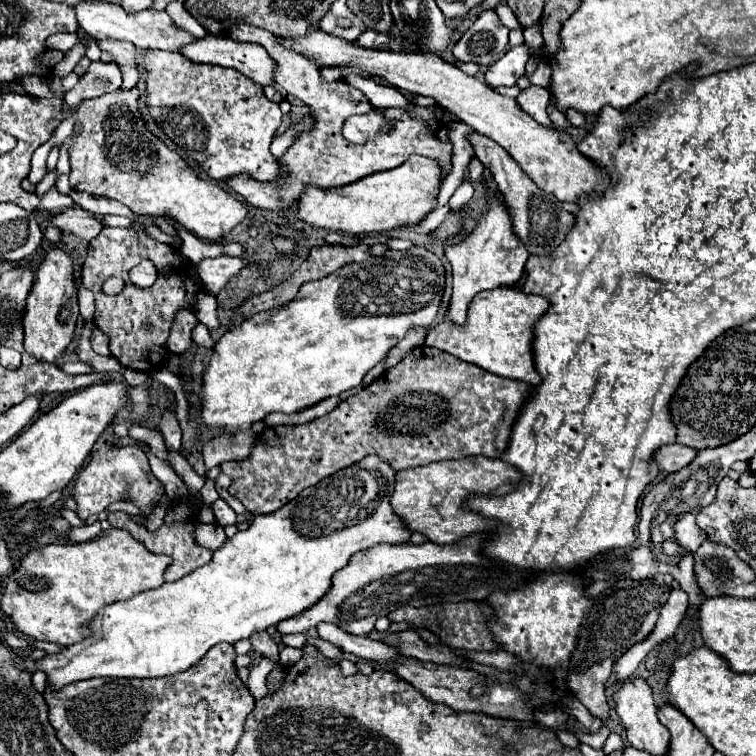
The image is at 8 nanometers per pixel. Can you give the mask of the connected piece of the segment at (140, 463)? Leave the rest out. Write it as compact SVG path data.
M102 445L90 455L88 465L76 477L72 497L78 503L76 515L84 521L92 515L100 515L104 509L108 509L108 505L118 501L134 503L140 509L140 515L148 517L160 499L160 491L162 491L162 483L152 475L148 457L140 447Z

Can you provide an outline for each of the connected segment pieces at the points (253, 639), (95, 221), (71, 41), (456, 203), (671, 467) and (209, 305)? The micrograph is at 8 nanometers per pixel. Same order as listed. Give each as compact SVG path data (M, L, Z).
M258 631L258 633L250 635L250 643L260 655L264 655L268 659L278 659L278 645L268 635L268 631Z
M78 205L64 209L58 215L52 215L50 223L56 225L60 231L74 233L74 235L78 235L80 239L86 239L86 241L92 241L98 235L98 231L102 229L100 219L94 217L90 211L78 207Z
M56 33L56 35L50 35L46 45L50 49L58 49L58 51L70 51L76 43L80 41L80 35L78 33Z
M464 179L464 183L450 197L450 209L452 211L460 211L470 199L472 199L472 185L470 185L468 179Z
M674 443L674 445L664 445L664 447L660 447L660 449L656 451L654 459L656 459L656 463L660 465L660 469L662 469L664 473L674 473L674 471L680 471L680 469L688 467L688 465L694 461L696 453L698 453L698 451L692 449L692 447Z
M200 291L195 299L195 315L198 321L206 325L209 330L218 328L220 323L218 320L216 296L207 291Z

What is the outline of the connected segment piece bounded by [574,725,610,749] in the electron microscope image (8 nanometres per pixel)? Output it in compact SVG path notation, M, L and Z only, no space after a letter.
M604 725L598 733L582 733L582 731L574 731L574 735L576 735L584 745L590 745L590 747L594 747L594 749L602 749L604 743L606 743L606 739L608 739L608 735L610 735L610 731L608 731L608 727Z

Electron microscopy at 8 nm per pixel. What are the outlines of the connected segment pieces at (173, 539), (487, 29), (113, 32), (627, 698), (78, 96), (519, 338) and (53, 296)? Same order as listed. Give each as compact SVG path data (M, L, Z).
M122 511L110 513L110 515L108 515L108 521L112 523L112 527L128 529L128 533L130 533L136 541L140 541L148 551L152 551L152 553L156 553L156 555L168 555L168 557L172 557L172 563L170 563L170 567L168 567L168 569L166 569L166 573L164 573L164 579L166 579L166 581L176 581L176 579L180 579L180 577L188 575L190 571L194 571L194 569L202 567L204 563L208 563L208 561L210 561L210 557L212 557L212 553L210 553L208 549L202 549L200 545L196 545L194 537L192 537L192 525L194 525L194 521L192 521L192 519L190 519L190 521L186 521L186 523L162 525L156 533L148 533L148 531L146 531L146 527L142 527L142 525L134 523L134 521L132 521L126 513L122 513Z
M494 9L482 11L474 25L454 45L452 53L458 61L472 61L482 67L496 63L508 49L510 29L500 23Z
M82 1L74 7L78 25L92 37L92 39L118 39L130 41L138 49L164 49L164 51L178 51L182 45L194 41L194 37L178 27L174 27L172 19L164 11L140 11L128 15L120 5L110 1Z
M630 677L630 679L626 679L626 683L618 683L616 693L614 693L614 707L626 727L626 735L628 735L628 741L632 747L648 751L652 755L666 755L670 735L668 735L668 729L658 721L658 715L656 715L658 709L654 705L652 689L646 683L646 679Z
M92 61L86 73L76 83L76 87L64 95L64 103L68 103L70 107L78 107L80 101L112 93L120 89L120 85L122 85L122 73L116 63Z
M514 287L482 291L472 299L464 325L450 323L450 319L440 321L438 325L430 327L426 345L446 351L472 365L478 365L498 377L524 381L536 387L542 379L536 373L532 359L532 325L540 319L548 305L550 303L544 297L528 295Z
M56 247L46 253L34 273L34 285L26 299L24 311L24 347L40 361L54 363L70 345L78 319L78 287L70 253Z

